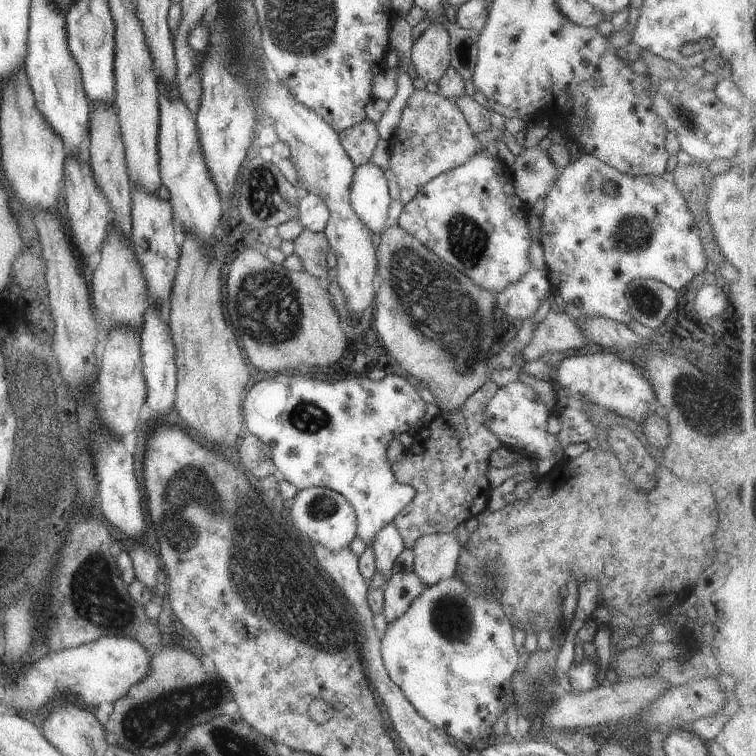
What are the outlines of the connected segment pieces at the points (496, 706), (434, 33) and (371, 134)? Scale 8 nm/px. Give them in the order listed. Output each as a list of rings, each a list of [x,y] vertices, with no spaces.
[[[457,575],[432,586],[414,599],[410,608],[387,624],[381,636],[381,657],[392,682],[428,722],[438,726],[466,748],[488,738],[496,720],[505,713],[513,693],[512,673],[518,666],[519,648],[514,642],[510,618],[494,598],[478,598]]]
[[[429,24],[412,45],[410,66],[424,82],[438,82],[450,62],[450,35],[442,24]]]
[[[368,118],[339,133],[340,142],[355,166],[371,161],[376,143],[380,140],[376,124]]]

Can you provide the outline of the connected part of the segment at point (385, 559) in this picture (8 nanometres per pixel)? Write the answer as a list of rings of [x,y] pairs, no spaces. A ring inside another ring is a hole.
[[[394,520],[386,522],[386,526],[382,526],[378,534],[374,534],[371,546],[376,558],[376,571],[384,574],[384,578],[388,581],[393,575],[394,561],[405,548],[404,538],[400,536]]]

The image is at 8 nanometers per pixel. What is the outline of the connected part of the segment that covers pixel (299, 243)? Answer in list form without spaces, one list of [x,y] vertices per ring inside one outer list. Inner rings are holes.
[[[304,230],[293,240],[294,254],[302,260],[304,271],[310,273],[314,278],[323,280],[328,277],[328,255],[329,242],[323,231],[312,232]]]

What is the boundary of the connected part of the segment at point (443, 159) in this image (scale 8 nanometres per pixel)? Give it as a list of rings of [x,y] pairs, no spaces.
[[[415,89],[407,99],[400,123],[389,138],[390,170],[400,186],[400,200],[405,205],[428,180],[441,172],[468,162],[476,152],[486,151],[486,145],[473,136],[467,120],[457,104],[438,93]]]

